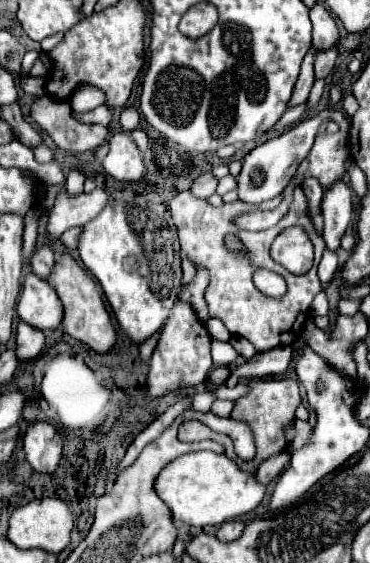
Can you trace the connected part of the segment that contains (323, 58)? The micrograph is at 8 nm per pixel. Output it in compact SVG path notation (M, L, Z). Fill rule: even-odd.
M330 48L330 50L322 50L316 54L316 62L314 62L314 78L326 78L332 70L332 66L336 64L336 56L338 56L338 48Z

